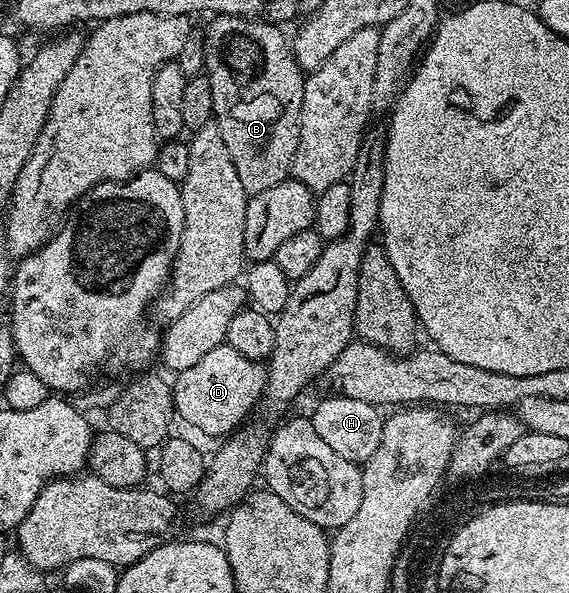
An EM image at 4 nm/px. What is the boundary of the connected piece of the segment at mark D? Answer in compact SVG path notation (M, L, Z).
M221 343L200 361L195 361L191 369L176 372L171 383L176 418L205 435L228 437L252 416L249 414L253 406L262 402L268 376L264 362L243 357L243 353Z

